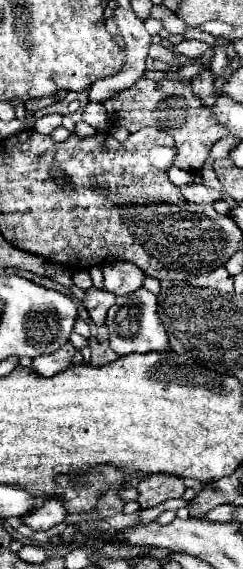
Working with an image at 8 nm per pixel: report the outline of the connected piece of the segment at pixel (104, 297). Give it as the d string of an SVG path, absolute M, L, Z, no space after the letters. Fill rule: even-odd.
M91 286L89 290L85 290L85 298L83 298L83 304L91 316L91 320L95 324L105 324L105 316L107 316L107 310L113 306L115 302L115 294L111 292L105 292L105 290L99 290L95 286Z

